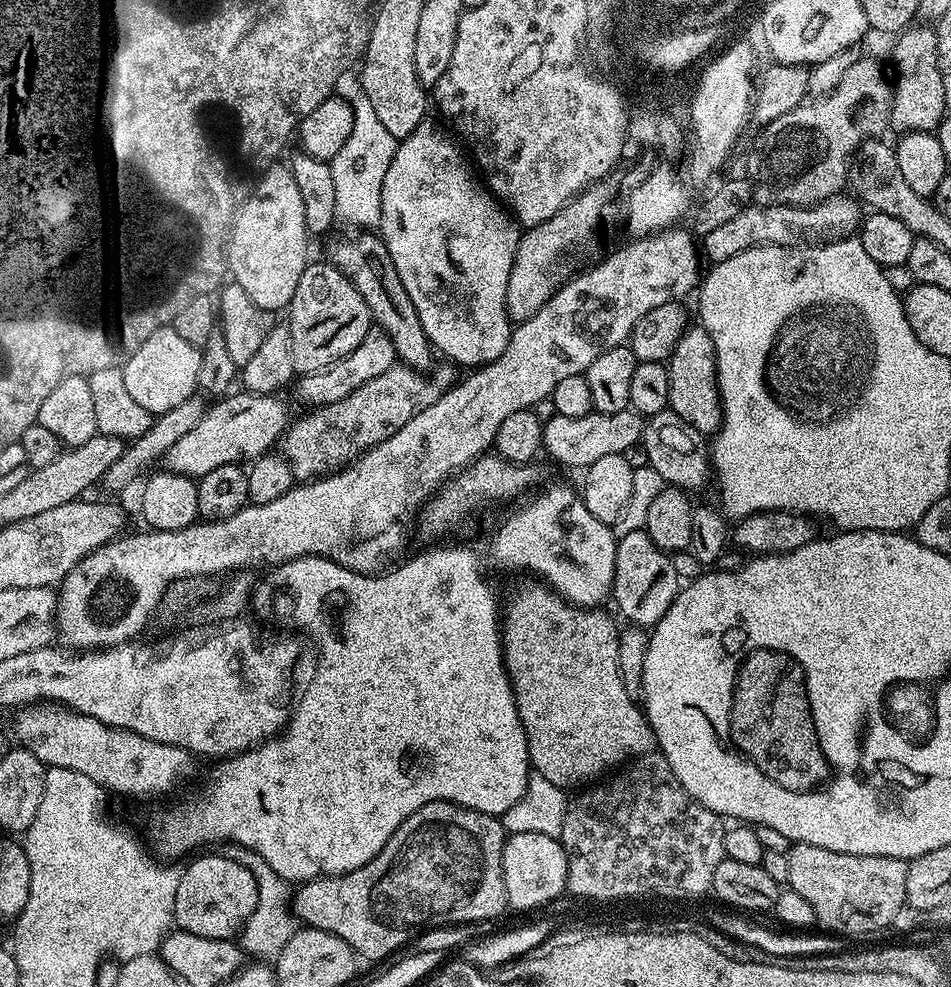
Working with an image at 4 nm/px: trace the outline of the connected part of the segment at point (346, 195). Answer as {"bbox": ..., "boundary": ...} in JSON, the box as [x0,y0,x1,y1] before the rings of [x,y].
{"bbox":[330,98,398,230],"boundary":[[[363,98],[357,99],[354,107],[356,109],[356,117],[354,118],[356,129],[350,134],[346,146],[342,146],[342,150],[338,150],[338,154],[334,154],[334,158],[330,162],[332,173],[334,174],[336,214],[340,218],[348,216],[350,223],[357,224],[357,229],[376,230],[379,229],[380,219],[382,218],[383,179],[390,169],[391,159],[394,158],[398,141],[390,134],[390,130],[386,130],[386,126],[382,126],[382,122],[378,122],[374,110],[368,107],[367,100]]]}

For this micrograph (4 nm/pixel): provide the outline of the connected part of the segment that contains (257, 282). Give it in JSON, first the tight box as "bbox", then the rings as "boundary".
{"bbox":[226,164,310,314],"boundary":[[[275,164],[269,167],[264,175],[266,186],[256,185],[251,195],[241,204],[233,220],[226,249],[226,268],[230,276],[232,271],[231,279],[238,286],[242,286],[242,290],[246,290],[246,294],[250,294],[250,298],[254,298],[258,306],[262,306],[262,310],[273,314],[279,313],[279,308],[280,311],[287,309],[291,304],[294,290],[298,290],[298,282],[310,263],[310,237],[303,217],[302,194],[299,193],[292,170],[287,165],[282,165]]]}

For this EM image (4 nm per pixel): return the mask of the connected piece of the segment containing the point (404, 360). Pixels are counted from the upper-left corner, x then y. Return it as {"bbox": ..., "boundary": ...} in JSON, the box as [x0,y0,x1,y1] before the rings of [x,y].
{"bbox":[330,232,434,373],"boundary":[[[362,232],[356,235],[360,236],[348,236],[345,240],[333,242],[330,262],[342,274],[346,274],[354,290],[362,294],[362,302],[366,302],[373,325],[384,331],[390,342],[394,342],[397,361],[415,372],[427,373],[433,367],[434,349],[426,338],[426,330],[422,330],[418,310],[414,310],[414,302],[410,302],[406,286],[402,286],[402,278],[398,278],[398,270],[394,270],[394,258],[390,258],[390,250],[386,250],[383,240],[375,233]]]}

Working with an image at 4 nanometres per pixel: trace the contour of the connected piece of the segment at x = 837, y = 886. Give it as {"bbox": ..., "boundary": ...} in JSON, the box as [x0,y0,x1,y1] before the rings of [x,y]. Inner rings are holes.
{"bbox":[787,843,909,937],"boundary":[[[793,843],[788,851],[788,875],[787,887],[792,888],[810,906],[814,906],[814,914],[817,921],[825,924],[827,931],[839,934],[841,937],[860,936],[863,932],[876,932],[879,928],[895,925],[896,916],[906,907],[906,874],[909,861],[898,858],[886,858],[885,856],[859,856],[858,854],[842,854],[834,850],[826,850],[822,846],[810,846],[809,844]]]}

